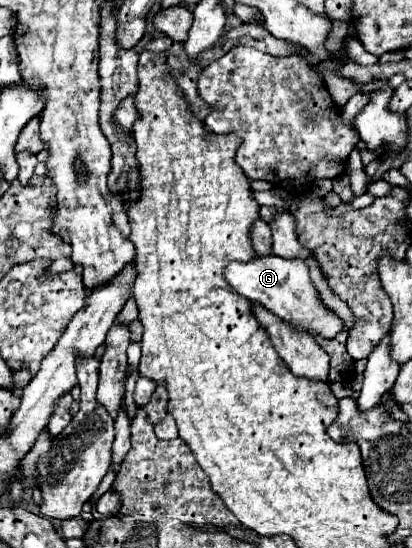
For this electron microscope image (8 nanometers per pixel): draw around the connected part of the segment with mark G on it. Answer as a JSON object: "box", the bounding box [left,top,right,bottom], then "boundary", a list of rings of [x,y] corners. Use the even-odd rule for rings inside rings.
{"box":[224,254,342,338],"boundary":[[[256,254],[248,262],[230,262],[224,268],[224,276],[228,284],[246,300],[254,300],[264,304],[278,318],[294,324],[300,330],[310,334],[320,334],[322,338],[334,338],[342,328],[342,320],[330,312],[318,296],[318,290],[310,282],[308,266],[300,258],[282,258],[276,254],[260,256]]]}

